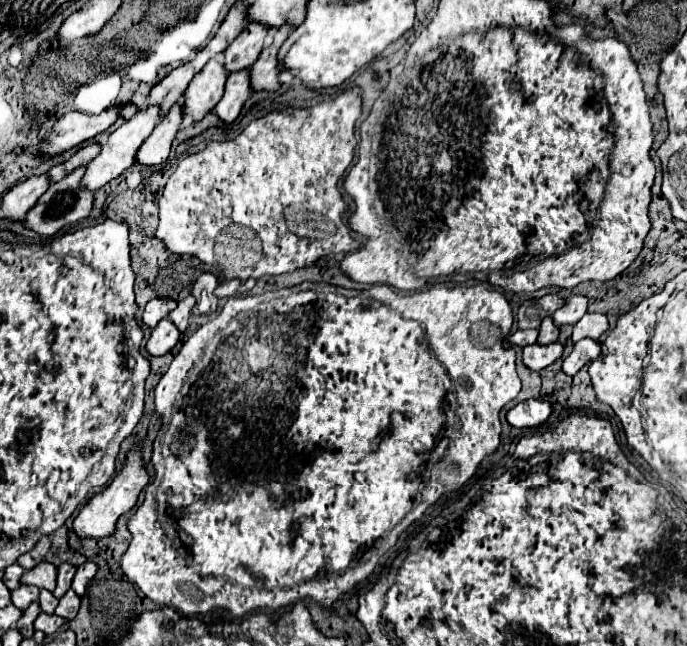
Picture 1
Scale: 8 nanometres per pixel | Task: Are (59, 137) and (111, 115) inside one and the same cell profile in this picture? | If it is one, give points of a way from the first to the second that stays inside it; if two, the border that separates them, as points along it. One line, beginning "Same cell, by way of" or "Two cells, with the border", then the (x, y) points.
Same cell, by way of (60, 139)

